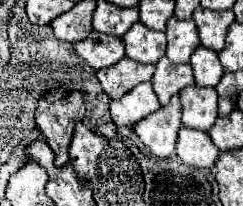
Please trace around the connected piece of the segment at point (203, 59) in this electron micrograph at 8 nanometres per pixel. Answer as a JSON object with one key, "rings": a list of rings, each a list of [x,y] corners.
{"rings":[[[199,46],[191,56],[191,68],[195,74],[195,84],[205,88],[215,88],[223,76],[223,66],[217,58],[217,52]]]}

